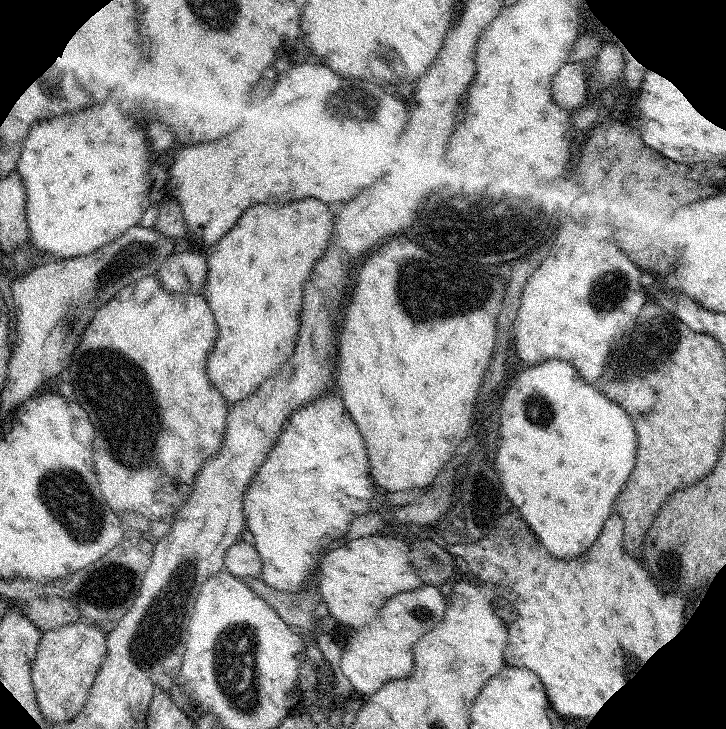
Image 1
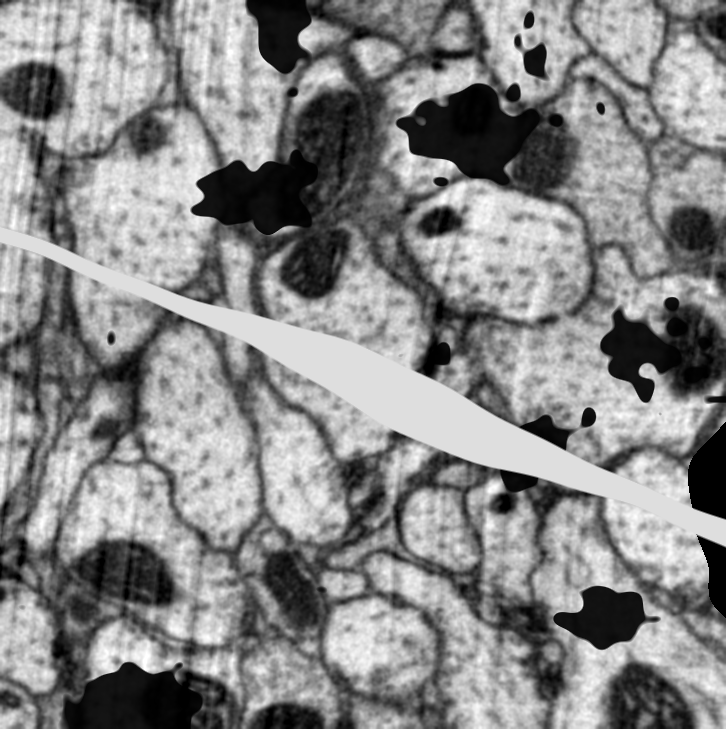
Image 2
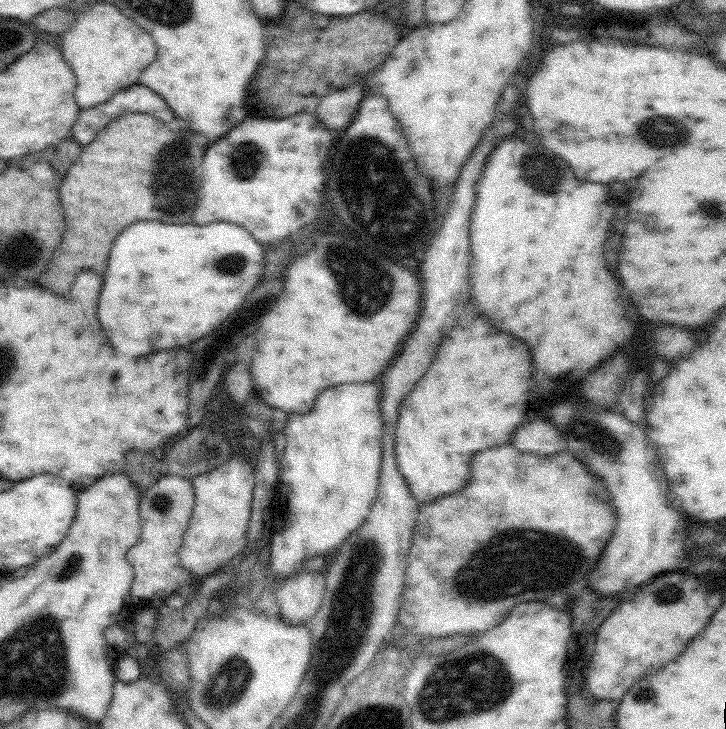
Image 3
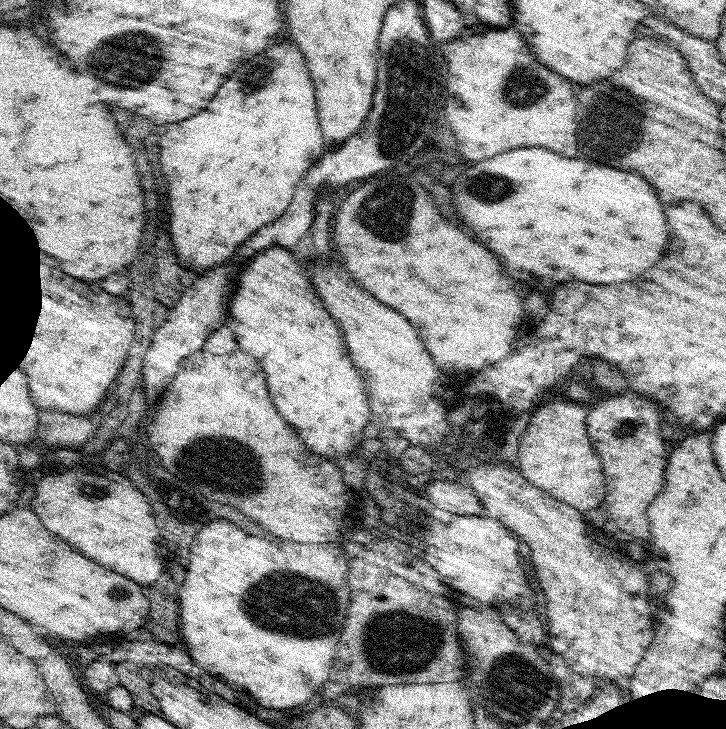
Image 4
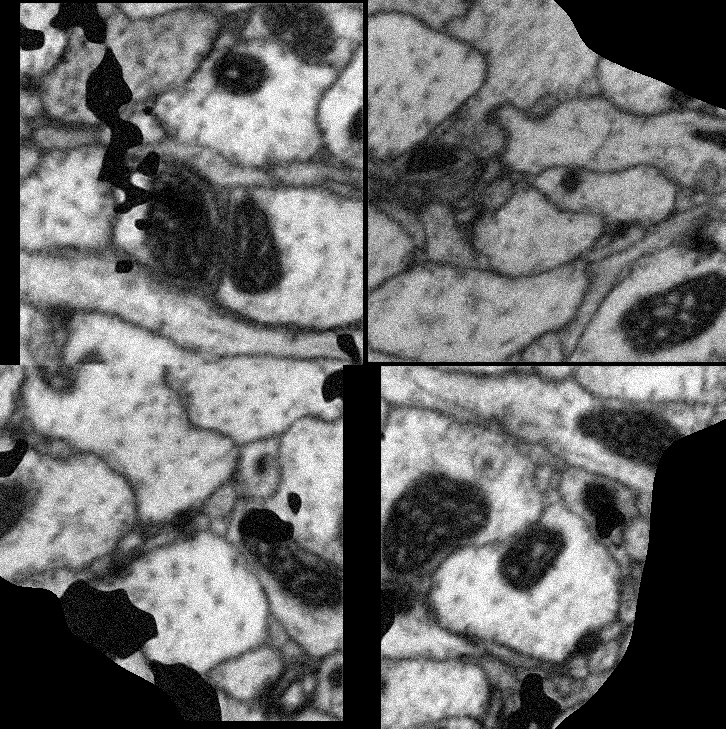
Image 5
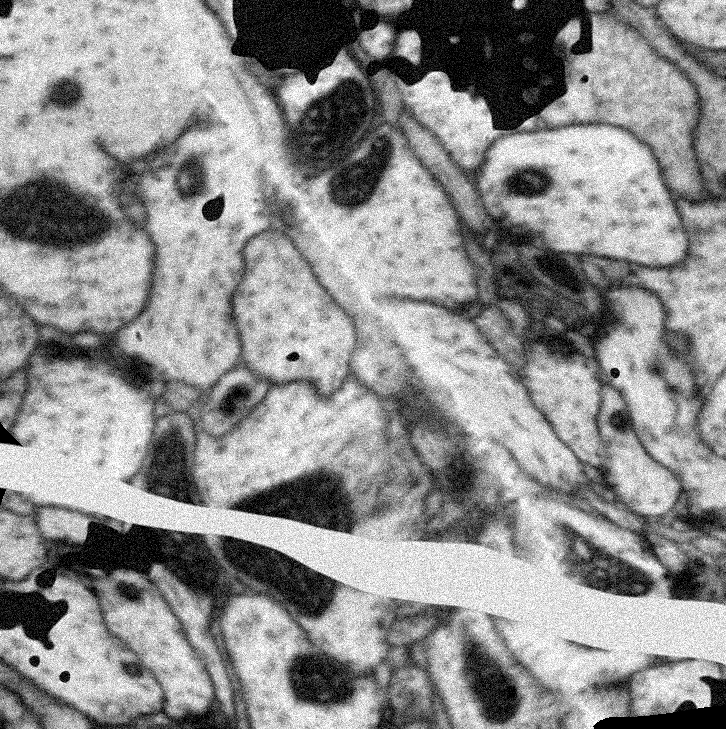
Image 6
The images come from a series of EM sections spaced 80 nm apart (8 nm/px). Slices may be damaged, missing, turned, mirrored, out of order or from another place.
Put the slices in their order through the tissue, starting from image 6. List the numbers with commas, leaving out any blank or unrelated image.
6, 5, 1, 3, 2, 4

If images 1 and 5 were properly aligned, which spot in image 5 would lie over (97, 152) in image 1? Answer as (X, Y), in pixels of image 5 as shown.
(157, 601)

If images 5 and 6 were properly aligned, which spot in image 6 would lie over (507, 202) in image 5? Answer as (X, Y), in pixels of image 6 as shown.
(574, 366)

